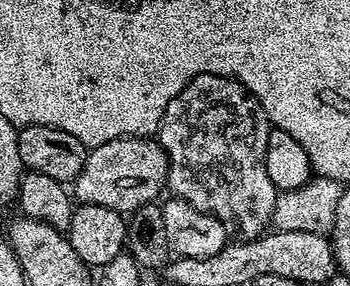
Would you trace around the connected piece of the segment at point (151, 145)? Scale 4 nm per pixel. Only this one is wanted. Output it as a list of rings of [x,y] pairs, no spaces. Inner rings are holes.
[[[125,136],[112,142],[104,142],[104,146],[96,146],[89,149],[84,170],[73,181],[72,196],[78,204],[95,204],[96,206],[108,206],[112,210],[123,214],[133,214],[140,206],[149,204],[159,199],[158,195],[166,188],[166,175],[170,169],[170,163],[162,145],[154,138],[141,136]]]

